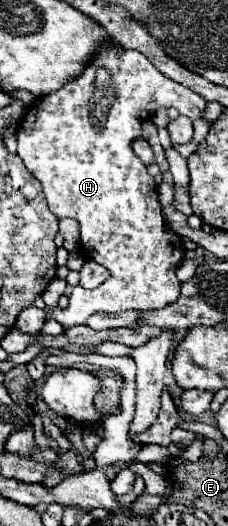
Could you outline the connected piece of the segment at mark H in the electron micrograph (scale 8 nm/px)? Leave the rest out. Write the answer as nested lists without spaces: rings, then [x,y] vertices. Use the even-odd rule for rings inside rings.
[[[103,41],[81,75],[69,79],[59,91],[41,97],[37,101],[37,111],[31,113],[31,117],[25,117],[17,137],[25,167],[35,179],[41,181],[49,209],[55,213],[55,217],[73,217],[81,223],[83,251],[111,271],[105,285],[99,285],[97,289],[83,289],[81,285],[73,287],[67,307],[45,307],[47,317],[53,317],[65,329],[69,329],[75,325],[85,325],[87,319],[97,311],[153,311],[173,305],[179,299],[181,283],[175,275],[175,267],[181,263],[185,247],[181,237],[165,223],[161,203],[157,199],[157,185],[147,173],[147,167],[133,153],[131,145],[141,137],[141,123],[155,113],[155,107],[175,107],[180,115],[195,121],[203,117],[205,105],[207,101],[199,93],[193,93],[189,87],[165,77],[141,51],[125,49],[113,41]],[[47,107],[53,107],[53,115],[41,111]],[[29,129],[37,131],[37,135],[29,135]]]

